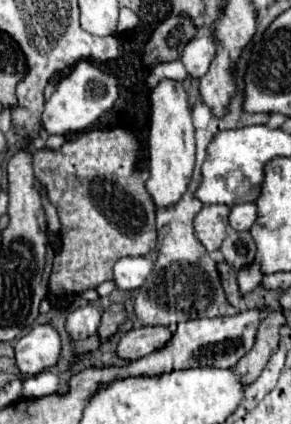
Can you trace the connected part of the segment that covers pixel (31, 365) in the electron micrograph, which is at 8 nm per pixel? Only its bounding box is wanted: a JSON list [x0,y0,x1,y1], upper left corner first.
[16,325,60,375]

